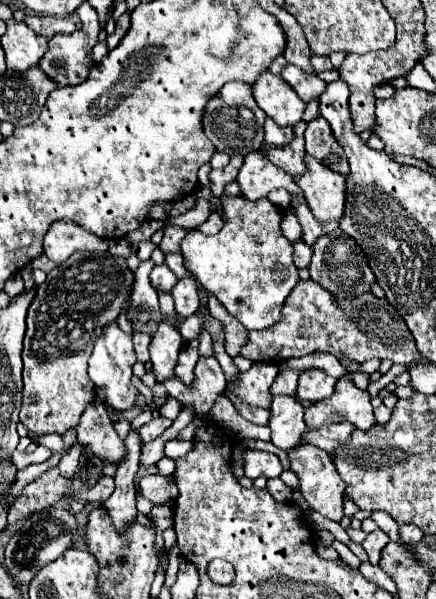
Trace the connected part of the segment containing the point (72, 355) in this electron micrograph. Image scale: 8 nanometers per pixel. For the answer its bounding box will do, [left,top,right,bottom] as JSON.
[19,252,133,442]

